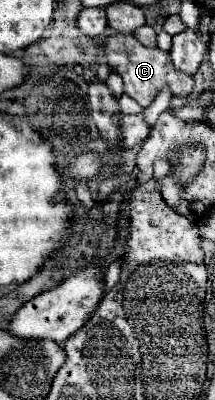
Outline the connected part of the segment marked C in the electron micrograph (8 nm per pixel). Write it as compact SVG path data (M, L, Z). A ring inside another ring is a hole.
M114 34L114 38L106 40L106 50L122 50L122 56L118 56L118 60L114 60L114 70L122 76L124 80L124 94L128 94L130 98L134 98L142 108L148 108L152 104L152 100L156 98L156 94L168 86L174 96L190 96L192 94L192 86L194 80L192 76L178 72L170 60L168 52L162 52L160 48L144 48L138 40L126 40L126 34Z

